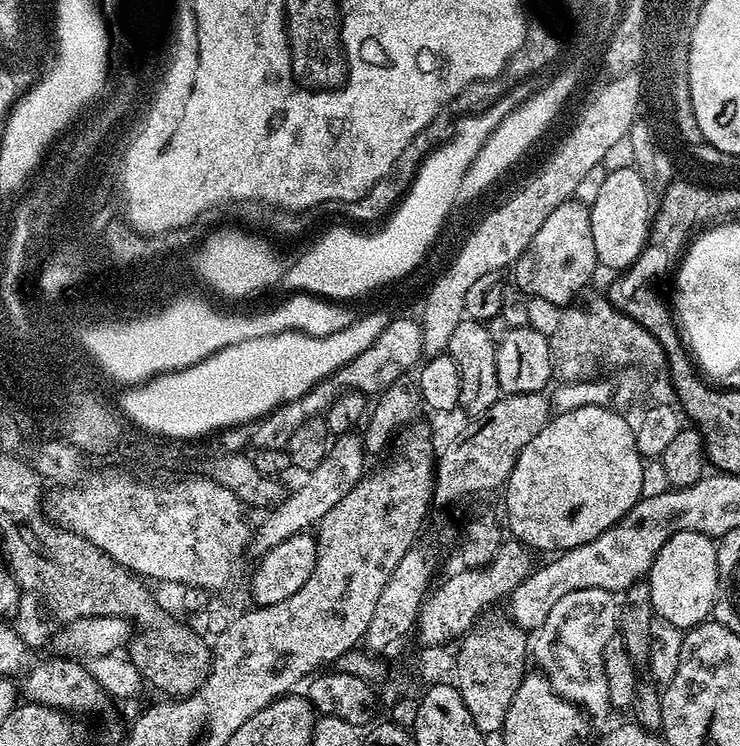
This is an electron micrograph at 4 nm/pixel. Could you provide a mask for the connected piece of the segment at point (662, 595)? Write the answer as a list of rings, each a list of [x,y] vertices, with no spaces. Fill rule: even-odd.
[[[679,532],[664,543],[662,550],[652,563],[652,570],[646,581],[649,584],[653,610],[659,619],[670,622],[685,630],[704,623],[713,615],[718,590],[718,562],[716,561],[716,540],[711,536],[703,536],[697,532]]]

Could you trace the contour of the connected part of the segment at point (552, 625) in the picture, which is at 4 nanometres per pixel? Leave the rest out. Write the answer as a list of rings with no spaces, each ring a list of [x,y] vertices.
[[[597,588],[574,590],[574,594],[566,594],[566,598],[551,608],[546,622],[530,636],[530,656],[535,667],[548,679],[554,691],[592,718],[613,711],[602,654],[606,642],[617,635],[617,611],[618,600],[613,593]]]

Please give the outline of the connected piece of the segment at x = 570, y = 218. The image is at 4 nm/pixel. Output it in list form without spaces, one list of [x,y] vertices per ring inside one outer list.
[[[575,198],[562,201],[538,227],[525,252],[516,259],[514,271],[515,287],[525,296],[546,298],[561,306],[573,303],[587,286],[588,279],[598,272],[589,209]]]

